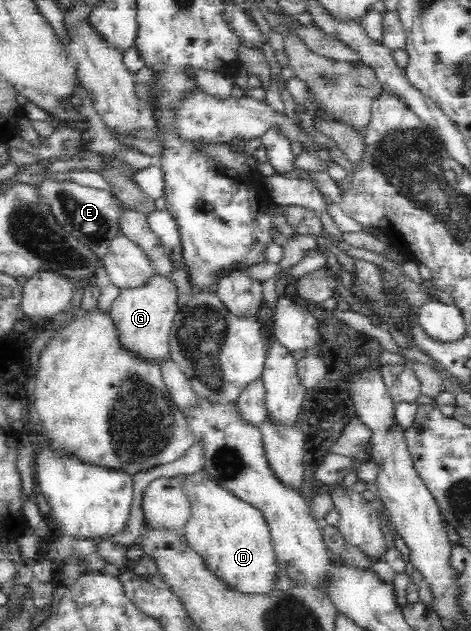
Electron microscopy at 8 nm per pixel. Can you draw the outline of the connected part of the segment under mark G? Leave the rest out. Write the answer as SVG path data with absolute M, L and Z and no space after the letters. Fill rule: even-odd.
M158 271L149 275L143 283L133 287L121 287L110 308L122 343L131 351L158 362L161 357L170 355L167 339L177 311L177 286L169 275L161 275Z

